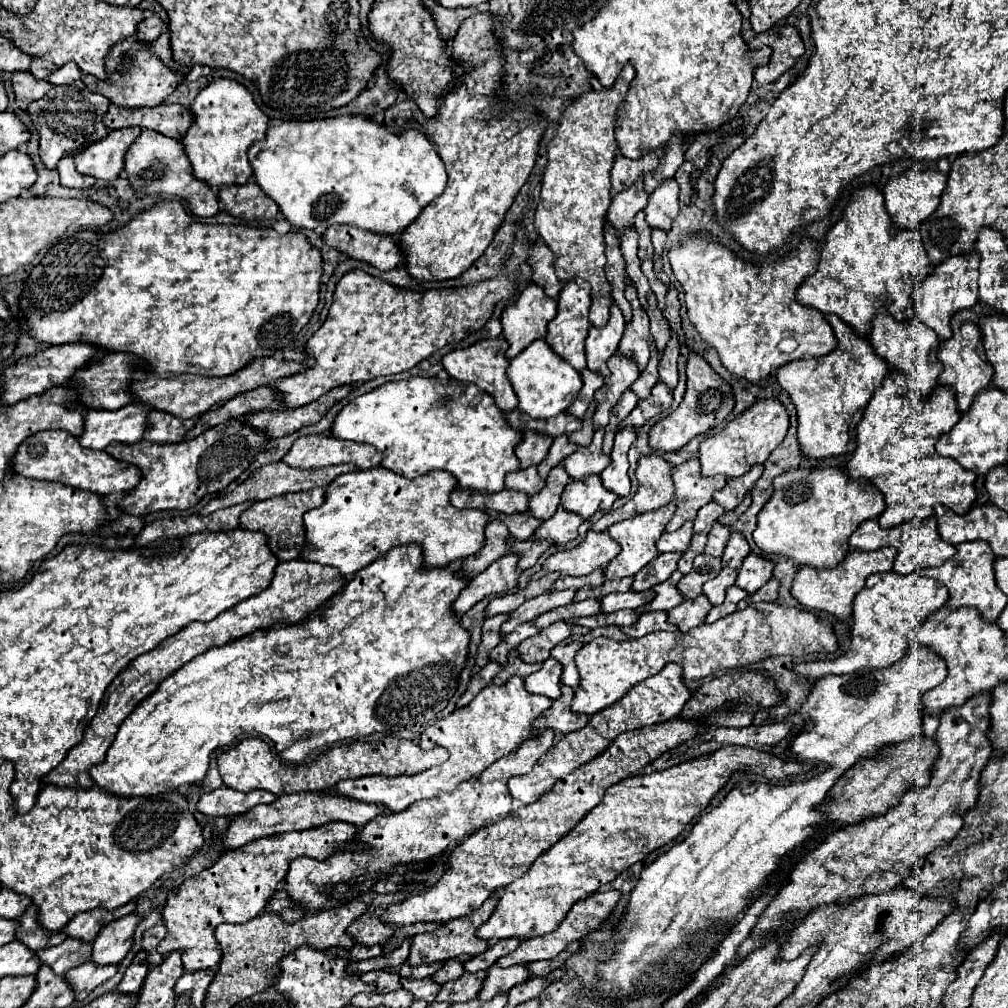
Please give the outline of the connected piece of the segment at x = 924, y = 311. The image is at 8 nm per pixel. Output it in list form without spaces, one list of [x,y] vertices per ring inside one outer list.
[[[978,251],[970,253],[970,257],[950,257],[950,261],[936,265],[934,271],[922,283],[922,287],[916,287],[916,291],[912,293],[912,301],[916,317],[930,329],[934,329],[940,341],[950,339],[950,319],[956,313],[972,309],[978,303]]]

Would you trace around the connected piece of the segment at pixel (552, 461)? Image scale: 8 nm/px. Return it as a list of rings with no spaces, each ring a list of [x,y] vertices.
[[[556,437],[554,443],[552,443],[552,447],[550,447],[550,451],[548,451],[548,455],[546,455],[546,459],[538,465],[538,475],[542,479],[546,479],[548,473],[550,473],[550,469],[556,467],[558,463],[562,463],[574,451],[576,451],[576,445],[570,443],[568,437]]]

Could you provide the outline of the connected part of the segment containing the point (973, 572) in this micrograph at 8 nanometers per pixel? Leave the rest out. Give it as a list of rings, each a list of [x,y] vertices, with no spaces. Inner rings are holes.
[[[966,541],[956,547],[956,555],[950,561],[946,561],[946,565],[922,569],[922,575],[936,579],[938,583],[942,583],[948,589],[950,597],[946,601],[946,607],[950,611],[960,609],[960,607],[974,607],[980,611],[984,621],[996,621],[1006,605],[1006,595],[996,587],[994,561],[996,561],[996,557],[994,557],[990,545],[986,545],[984,541],[972,541],[972,543]]]

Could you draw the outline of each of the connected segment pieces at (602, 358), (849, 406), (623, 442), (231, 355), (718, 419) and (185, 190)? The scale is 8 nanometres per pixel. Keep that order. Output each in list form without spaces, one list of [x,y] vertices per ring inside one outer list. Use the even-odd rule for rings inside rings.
[[[614,303],[610,309],[610,321],[606,327],[596,329],[590,327],[590,333],[586,337],[586,357],[588,357],[588,369],[602,375],[604,379],[610,377],[610,371],[606,367],[606,361],[618,351],[618,343],[624,337],[626,321]]]
[[[836,315],[826,317],[838,339],[836,351],[824,359],[792,361],[776,371],[780,387],[790,395],[798,413],[798,443],[808,459],[826,459],[852,453],[856,447],[856,425],[864,415],[876,387],[888,375],[888,365],[882,361],[866,337],[858,337]]]
[[[622,429],[616,433],[614,439],[614,449],[612,449],[612,463],[608,469],[600,475],[602,485],[616,493],[618,497],[626,497],[630,493],[630,477],[628,477],[628,449],[636,439],[634,429]]]
[[[164,199],[164,201],[158,201],[152,209],[134,217],[120,231],[108,231],[108,233],[78,231],[58,241],[26,279],[26,287],[20,297],[20,307],[30,323],[30,331],[34,339],[40,343],[60,345],[60,343],[72,343],[72,341],[86,341],[104,349],[134,353],[136,357],[144,359],[144,363],[148,363],[148,367],[158,375],[198,373],[204,377],[224,377],[242,369],[254,357],[278,355],[298,335],[298,331],[310,321],[318,305],[320,277],[322,277],[322,253],[300,231],[290,231],[286,235],[280,235],[272,227],[208,225],[200,221],[190,221],[190,215],[180,199]]]
[[[692,353],[688,357],[688,367],[686,367],[686,395],[678,409],[674,409],[668,417],[660,419],[652,429],[650,429],[650,447],[656,451],[678,451],[682,449],[688,441],[692,441],[696,435],[704,435],[710,429],[716,429],[722,425],[732,409],[734,409],[734,395],[732,387],[708,365],[704,357],[698,357],[698,353]]]
[[[144,129],[142,135],[138,137],[138,141],[134,141],[134,145],[128,149],[124,169],[128,173],[130,185],[134,185],[134,189],[138,189],[142,193],[148,193],[148,195],[168,193],[168,195],[182,197],[190,203],[192,213],[198,217],[214,217],[220,211],[218,193],[212,191],[212,187],[206,181],[198,181],[194,177],[190,159],[186,155],[180,139],[164,137],[158,131]]]

